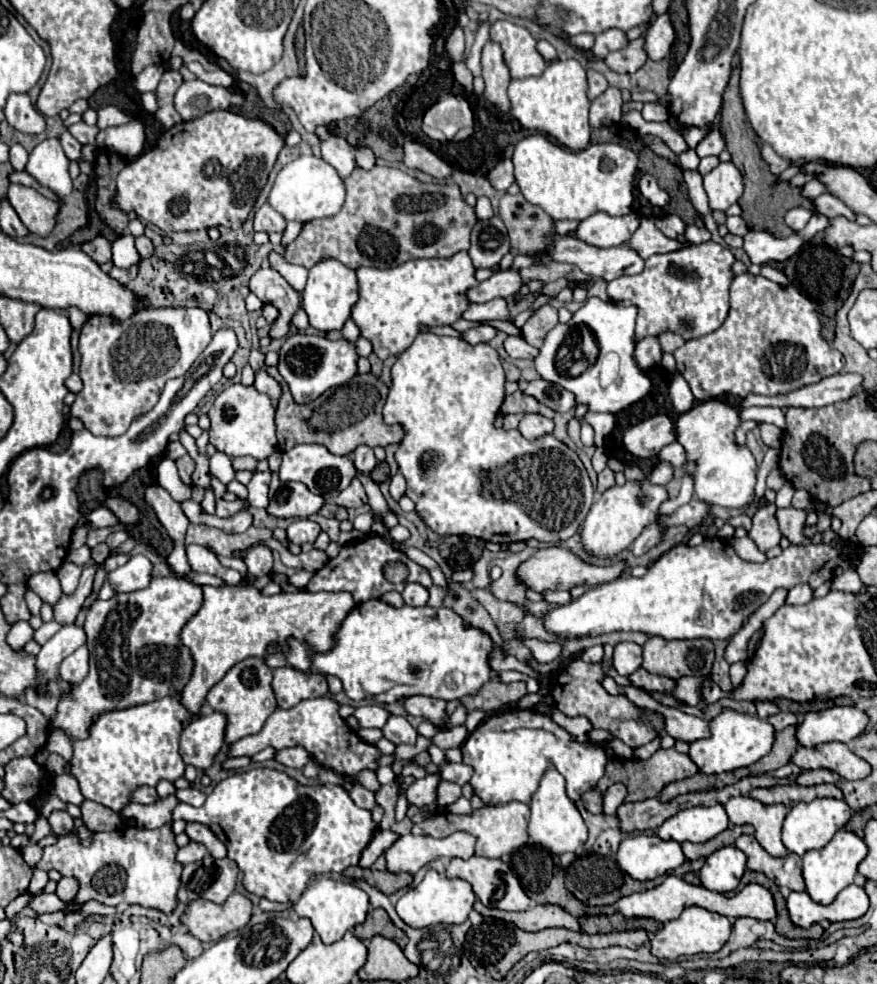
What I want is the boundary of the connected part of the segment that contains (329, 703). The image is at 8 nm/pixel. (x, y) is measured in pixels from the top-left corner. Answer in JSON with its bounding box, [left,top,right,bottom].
[229,696,381,782]

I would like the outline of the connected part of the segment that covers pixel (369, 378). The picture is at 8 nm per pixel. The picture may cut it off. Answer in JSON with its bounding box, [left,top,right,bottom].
[267,368,405,454]

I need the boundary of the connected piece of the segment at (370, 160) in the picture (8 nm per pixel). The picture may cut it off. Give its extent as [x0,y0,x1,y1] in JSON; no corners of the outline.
[357,148,375,170]

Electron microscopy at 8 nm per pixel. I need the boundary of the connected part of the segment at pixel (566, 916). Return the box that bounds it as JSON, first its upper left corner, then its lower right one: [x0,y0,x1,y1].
[475,900,579,932]

